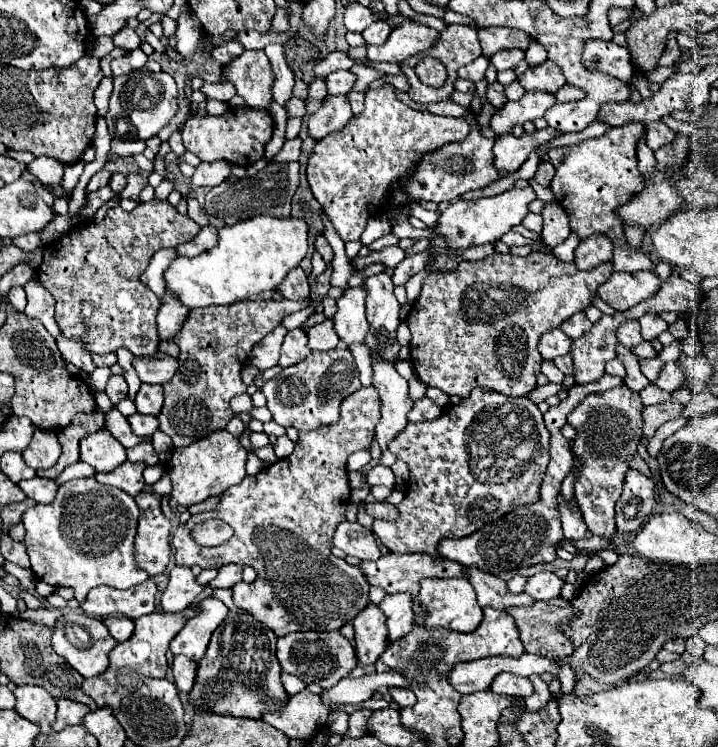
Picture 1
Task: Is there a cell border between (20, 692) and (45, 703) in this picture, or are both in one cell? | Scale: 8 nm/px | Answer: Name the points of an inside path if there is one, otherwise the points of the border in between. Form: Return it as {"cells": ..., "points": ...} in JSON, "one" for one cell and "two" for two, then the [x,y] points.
{"cells":"one","points":[[38,703]]}

